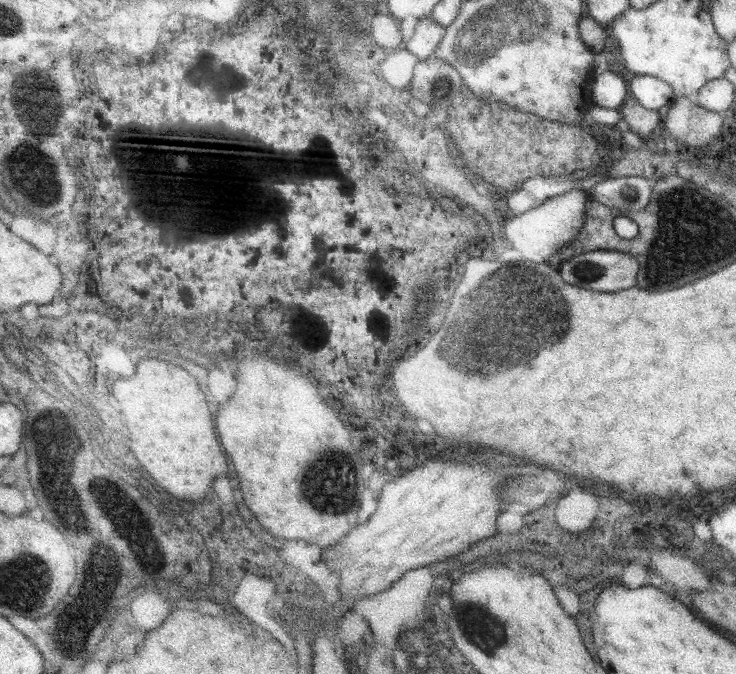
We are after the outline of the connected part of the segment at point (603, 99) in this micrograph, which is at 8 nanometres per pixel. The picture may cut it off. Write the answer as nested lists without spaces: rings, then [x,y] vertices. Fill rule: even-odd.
[[[609,70],[594,75],[591,80],[591,103],[597,106],[615,109],[629,95],[627,77]]]

